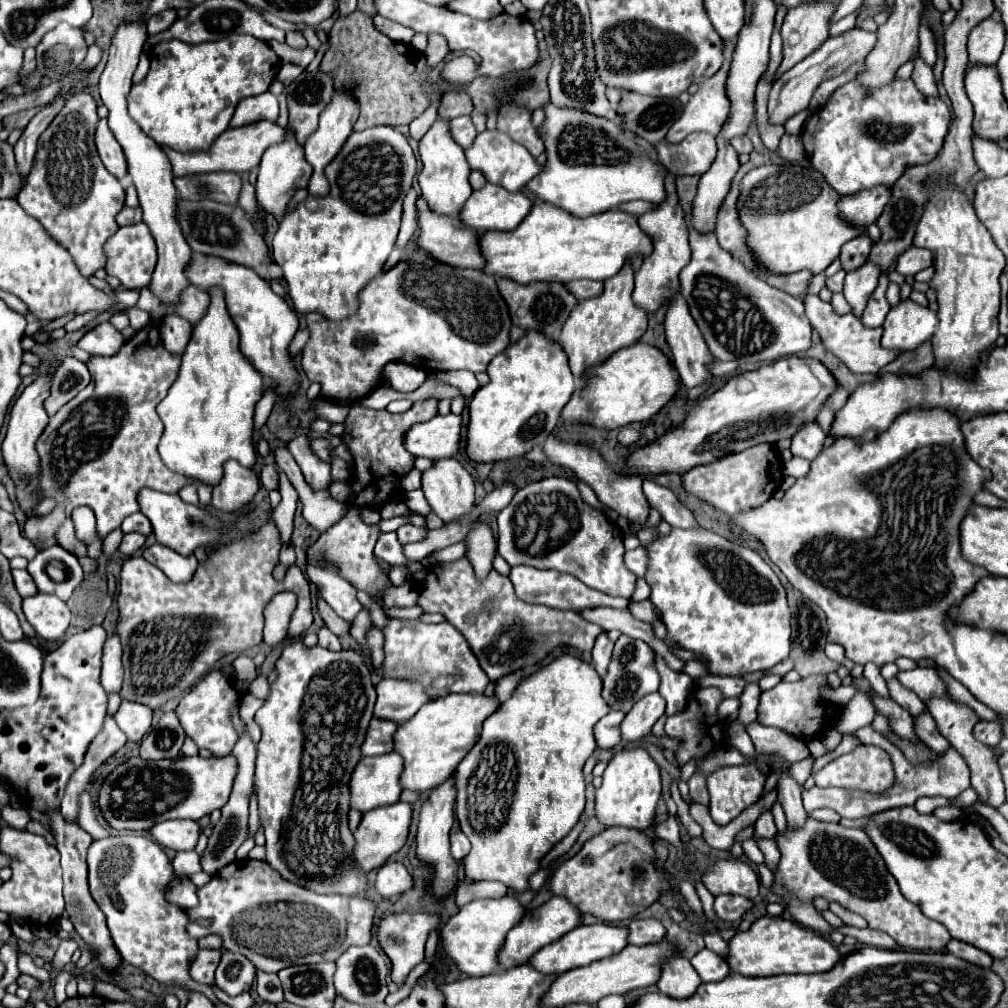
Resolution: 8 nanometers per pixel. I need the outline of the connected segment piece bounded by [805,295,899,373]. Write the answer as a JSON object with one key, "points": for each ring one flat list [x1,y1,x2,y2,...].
{"points":[[807,295,805,297,805,311,807,311,807,317,811,321,811,327,819,333,825,349,831,351,835,357,839,357,853,373,877,373,881,367,885,367,887,363,891,363,899,355,895,351,887,351,881,347,879,341,881,341,883,334,882,326,869,329,853,313,839,315,833,311,831,303,821,301,819,295]]}

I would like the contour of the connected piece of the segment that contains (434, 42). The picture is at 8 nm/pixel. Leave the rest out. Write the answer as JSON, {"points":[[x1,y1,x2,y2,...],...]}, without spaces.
{"points":[[430,33,428,35,428,47,424,52,429,65,435,65,439,61,443,61,443,57,449,53,449,48,446,39,439,34]]}

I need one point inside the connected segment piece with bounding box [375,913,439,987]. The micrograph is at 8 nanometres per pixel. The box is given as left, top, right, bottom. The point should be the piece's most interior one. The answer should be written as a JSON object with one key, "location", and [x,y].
{"location":[402,936]}

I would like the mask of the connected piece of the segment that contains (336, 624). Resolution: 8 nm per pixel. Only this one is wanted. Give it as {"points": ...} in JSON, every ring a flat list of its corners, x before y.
{"points":[[317,599,317,613,321,615,323,623,325,623,335,635,347,635,347,633,349,633,351,625,345,623,341,617,337,617,335,611,333,611,323,599]]}

